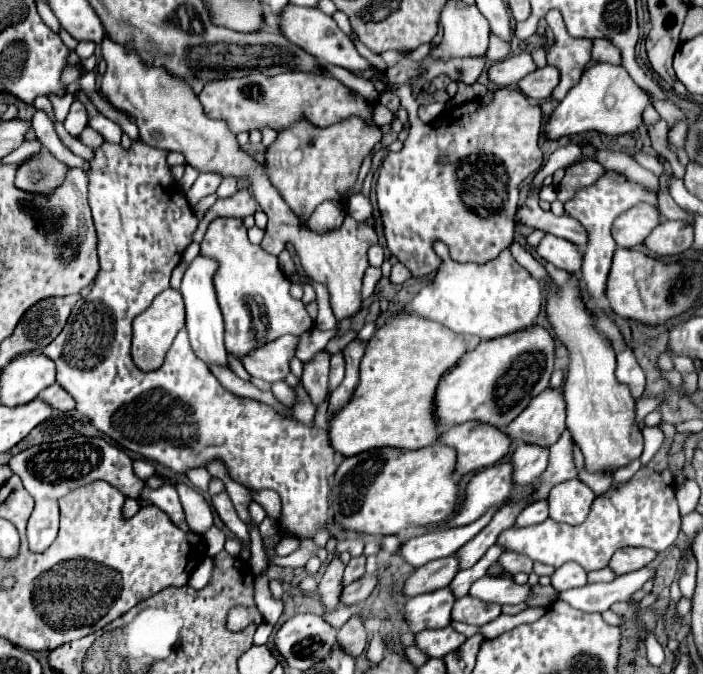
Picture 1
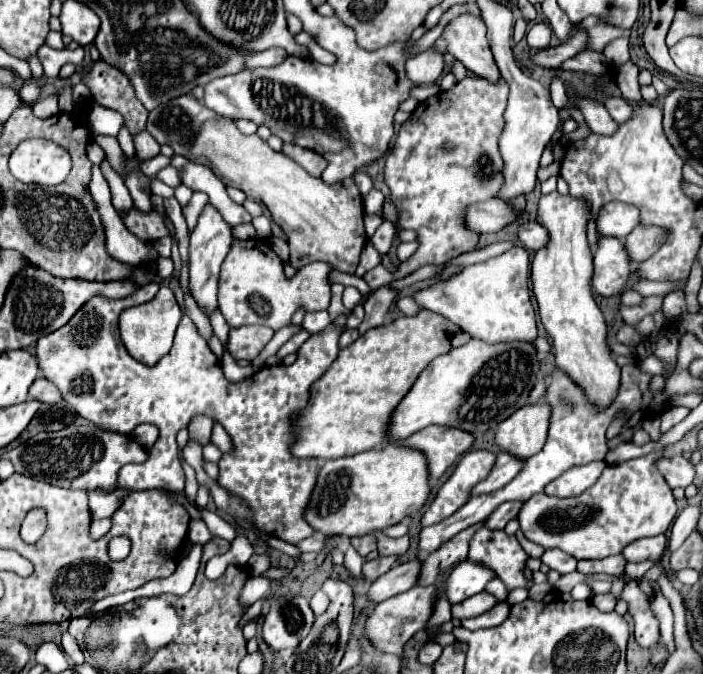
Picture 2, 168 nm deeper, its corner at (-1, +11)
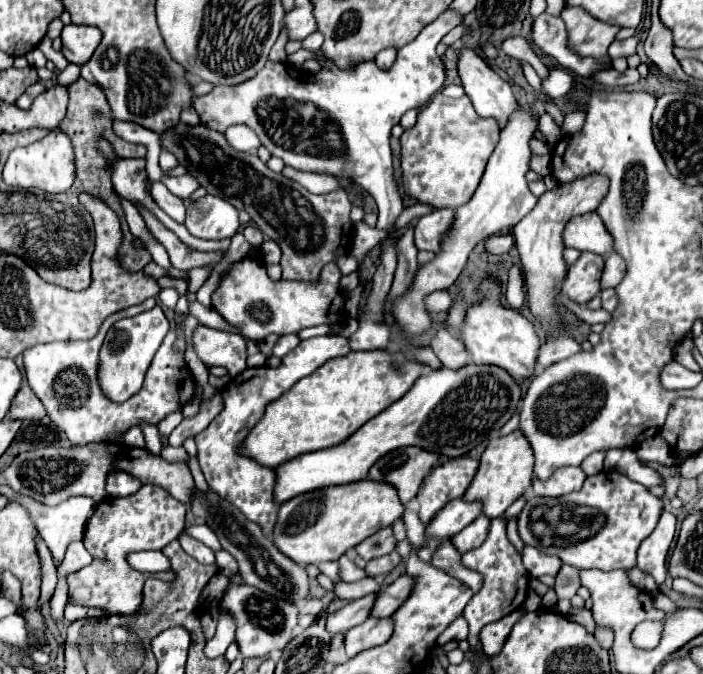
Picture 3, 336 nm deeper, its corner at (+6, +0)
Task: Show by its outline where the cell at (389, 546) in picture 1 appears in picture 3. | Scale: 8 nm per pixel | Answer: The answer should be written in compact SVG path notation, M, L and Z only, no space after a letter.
M454 458L436 466L418 492L420 520L428 524L450 500L464 496L478 472L478 462L472 458Z

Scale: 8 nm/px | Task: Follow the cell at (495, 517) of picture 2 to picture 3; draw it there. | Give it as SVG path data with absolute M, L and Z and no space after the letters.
M480 514L472 524L468 524L462 532L458 532L452 538L452 544L460 550L460 552L468 552L472 548L478 548L484 538L488 536L488 526L490 526L492 518L488 518L486 514Z

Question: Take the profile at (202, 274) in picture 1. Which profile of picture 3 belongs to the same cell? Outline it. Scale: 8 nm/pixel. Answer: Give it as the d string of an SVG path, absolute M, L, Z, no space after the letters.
M206 194L204 198L188 206L184 226L192 236L198 236L202 240L232 238L240 228L238 210L226 200Z

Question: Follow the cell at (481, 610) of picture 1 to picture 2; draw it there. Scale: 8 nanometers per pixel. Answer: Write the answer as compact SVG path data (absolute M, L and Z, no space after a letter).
M479 593L479 595L475 595L475 597L469 597L469 599L465 599L463 603L459 603L459 605L453 605L451 607L451 611L453 611L453 619L471 619L471 617L477 617L477 615L481 615L481 613L485 613L487 609L491 609L493 605L497 603L497 599L493 597L493 595L489 595L489 593Z

